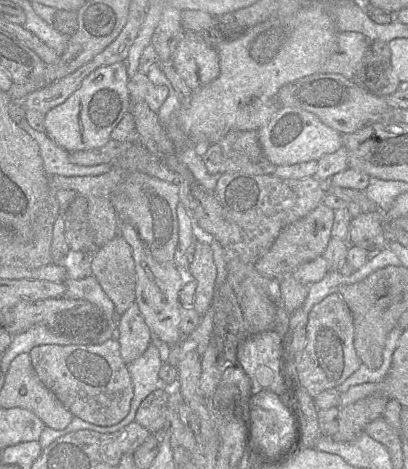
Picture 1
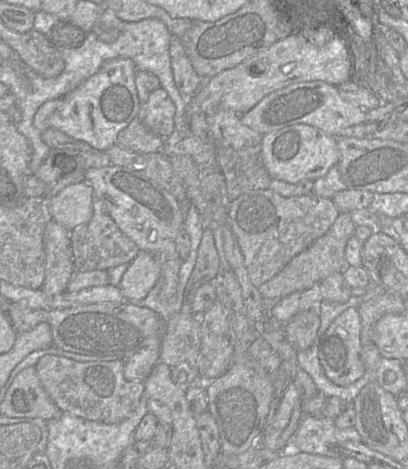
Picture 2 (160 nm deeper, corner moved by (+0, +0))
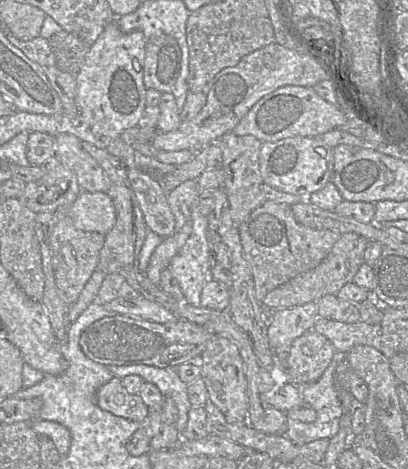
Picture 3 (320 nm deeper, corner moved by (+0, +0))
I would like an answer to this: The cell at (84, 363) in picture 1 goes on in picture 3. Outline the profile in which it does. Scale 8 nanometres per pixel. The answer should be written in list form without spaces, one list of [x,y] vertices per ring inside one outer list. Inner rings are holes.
[[[118,377],[98,389],[97,404],[102,410],[140,424],[145,424],[150,414],[140,395],[130,394]]]

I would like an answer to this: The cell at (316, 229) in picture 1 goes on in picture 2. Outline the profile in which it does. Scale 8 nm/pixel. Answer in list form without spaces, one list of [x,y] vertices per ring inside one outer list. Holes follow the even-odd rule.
[[[341,212],[329,230],[307,249],[293,257],[272,279],[258,287],[262,297],[279,300],[294,292],[307,290],[333,273],[344,273],[348,265],[345,258],[347,241],[355,234],[356,225],[349,213]]]

